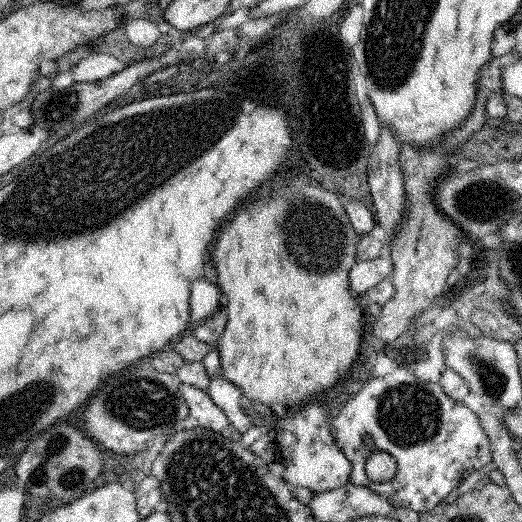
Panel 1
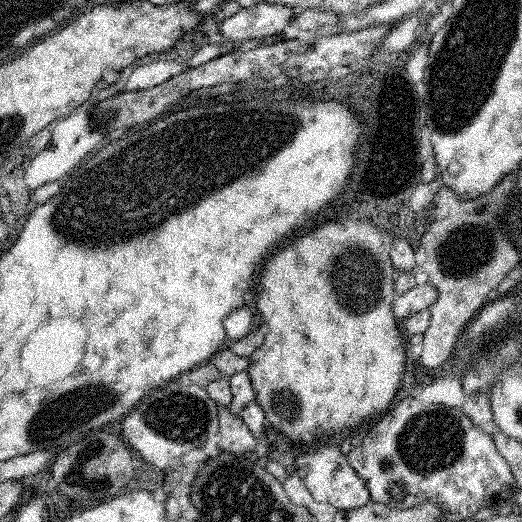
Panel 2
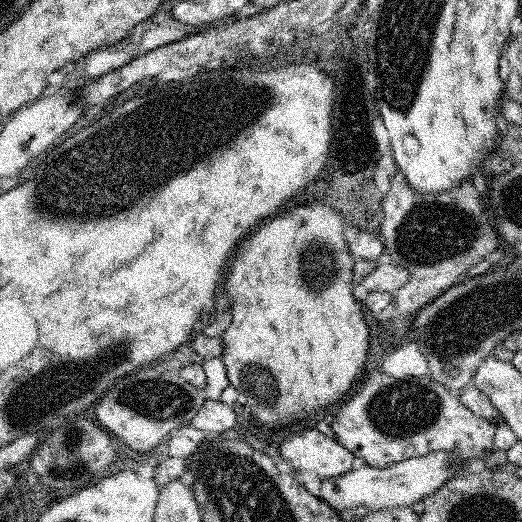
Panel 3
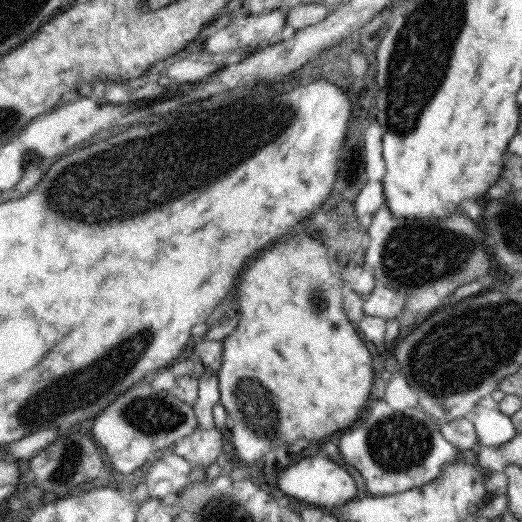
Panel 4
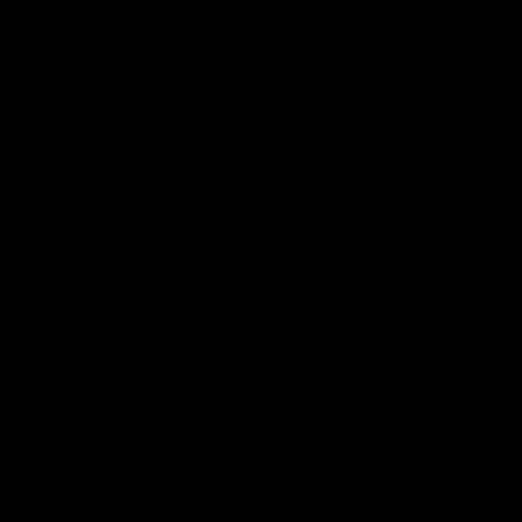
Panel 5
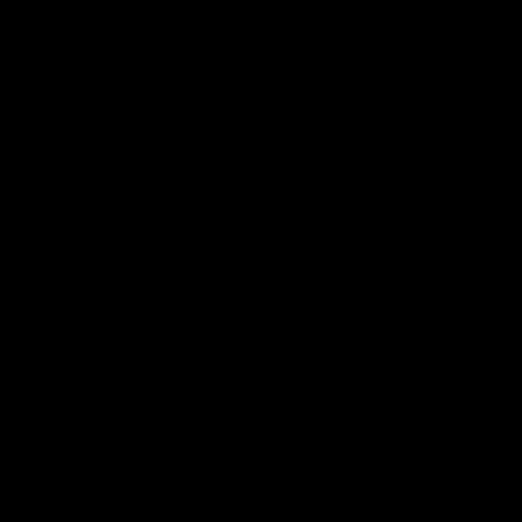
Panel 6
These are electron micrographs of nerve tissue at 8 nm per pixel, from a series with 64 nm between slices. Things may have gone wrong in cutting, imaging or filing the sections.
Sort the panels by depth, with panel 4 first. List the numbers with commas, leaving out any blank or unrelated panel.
4, 3, 2, 1

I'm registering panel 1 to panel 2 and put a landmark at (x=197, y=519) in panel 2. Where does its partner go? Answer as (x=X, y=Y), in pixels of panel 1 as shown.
(x=175, y=505)

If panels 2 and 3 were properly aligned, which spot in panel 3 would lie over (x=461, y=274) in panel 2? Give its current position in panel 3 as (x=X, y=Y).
(x=425, y=258)

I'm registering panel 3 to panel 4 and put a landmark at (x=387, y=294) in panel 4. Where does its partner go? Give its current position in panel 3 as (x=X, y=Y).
(x=402, y=269)

